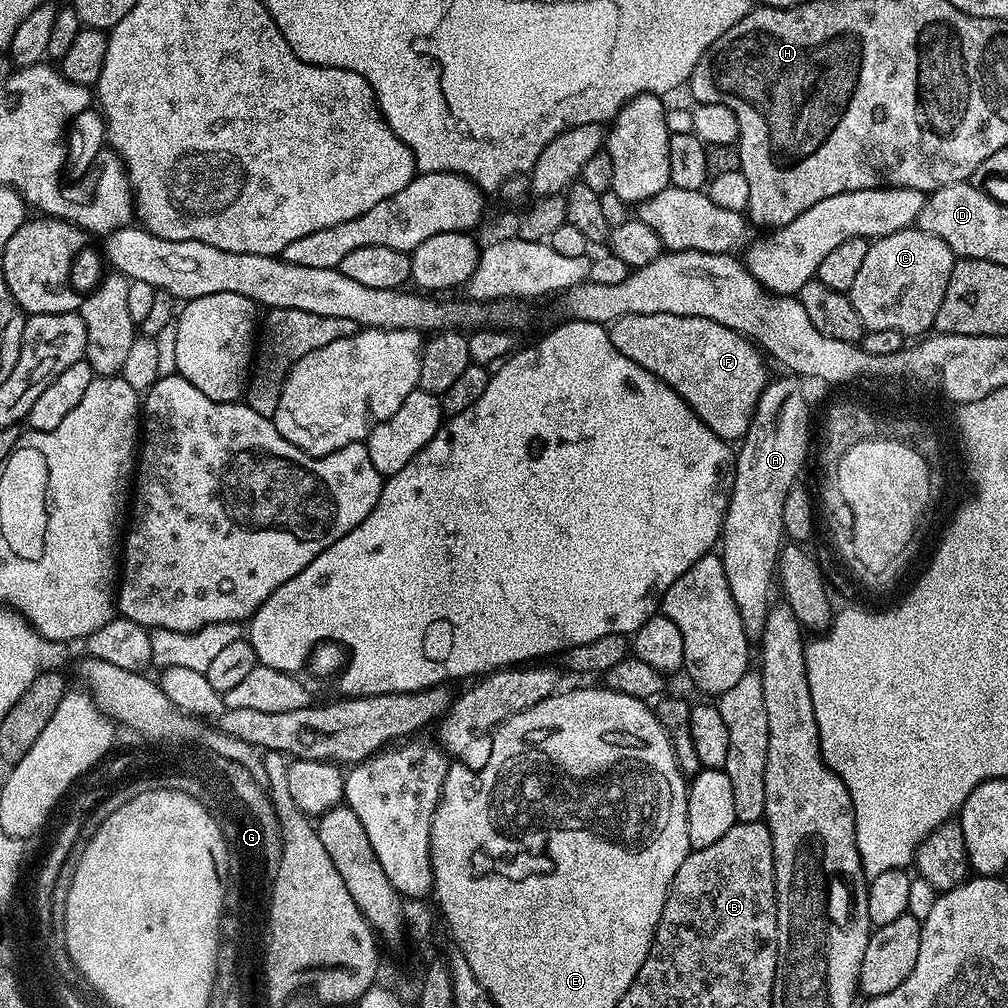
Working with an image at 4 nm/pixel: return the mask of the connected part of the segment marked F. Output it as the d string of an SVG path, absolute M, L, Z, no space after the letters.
M630 314L613 320L608 328L608 337L614 346L630 362L638 362L646 370L653 372L662 382L672 387L723 440L739 442L743 440L752 421L758 398L770 383L768 368L764 365L766 356L749 337L730 330L710 318L694 318L678 314Z

